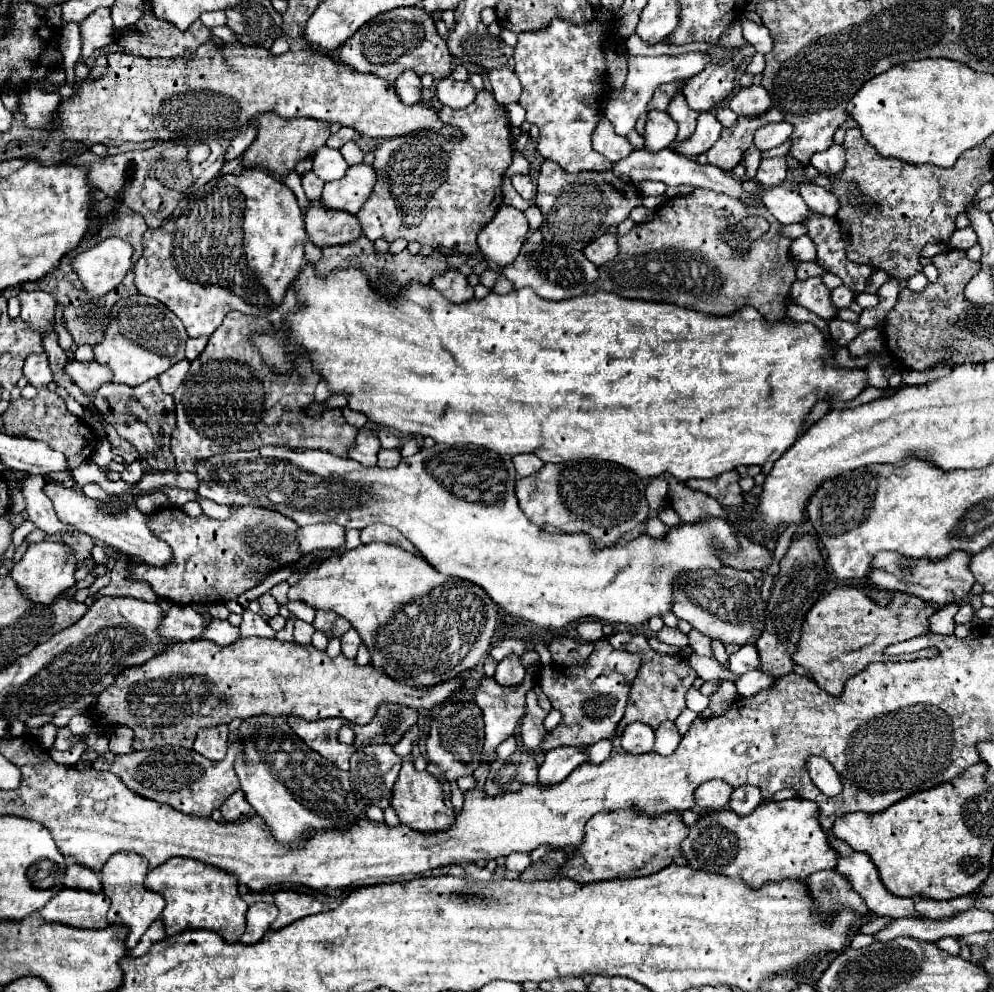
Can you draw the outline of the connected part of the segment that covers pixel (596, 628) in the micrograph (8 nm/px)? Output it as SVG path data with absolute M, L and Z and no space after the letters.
M585 620L577 626L577 632L583 642L597 642L603 638L603 624L599 620Z

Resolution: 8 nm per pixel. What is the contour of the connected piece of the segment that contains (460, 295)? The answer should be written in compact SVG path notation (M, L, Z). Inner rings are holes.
M447 268L441 276L435 276L431 284L451 302L461 304L473 298L473 286L457 268Z

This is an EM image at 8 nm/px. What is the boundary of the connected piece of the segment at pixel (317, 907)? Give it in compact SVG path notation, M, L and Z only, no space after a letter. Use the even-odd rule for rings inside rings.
M295 890L275 892L275 904L279 908L279 916L271 924L271 930L279 930L295 920L301 920L311 914L319 914L325 910L323 904L317 898L313 898L311 894L303 894L303 892L295 892Z

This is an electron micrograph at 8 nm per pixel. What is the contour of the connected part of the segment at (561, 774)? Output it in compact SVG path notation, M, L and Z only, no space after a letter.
M561 746L545 754L545 762L539 768L539 784L563 782L579 764L587 762L583 746Z

